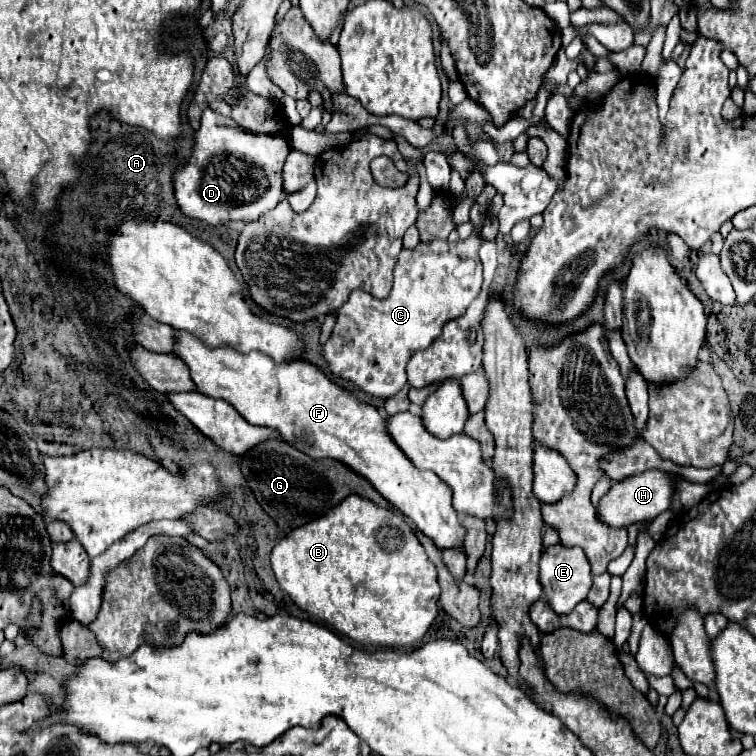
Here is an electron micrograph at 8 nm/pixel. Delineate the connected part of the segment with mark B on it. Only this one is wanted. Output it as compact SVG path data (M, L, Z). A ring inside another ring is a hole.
M349 495L323 517L295 529L271 551L271 567L281 589L309 615L365 647L415 647L437 617L437 569L429 561L411 525L395 511L381 509L359 495Z

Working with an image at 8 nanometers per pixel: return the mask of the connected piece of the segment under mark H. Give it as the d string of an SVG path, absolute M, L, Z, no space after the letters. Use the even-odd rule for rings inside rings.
M645 471L639 475L631 475L619 483L615 483L605 497L601 497L597 507L597 517L601 517L601 523L611 527L629 527L633 523L643 523L655 519L659 513L667 511L671 505L673 495L673 481L675 477L663 471Z

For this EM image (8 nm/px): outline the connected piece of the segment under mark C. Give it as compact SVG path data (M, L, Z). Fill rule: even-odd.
M471 235L465 241L449 242L447 240L433 239L429 243L419 243L415 249L403 249L399 253L399 261L395 267L395 281L393 289L387 299L371 301L371 295L355 289L345 305L337 311L337 321L329 341L323 345L323 359L329 365L329 371L335 377L351 381L363 393L387 399L401 391L407 383L405 367L413 353L427 349L447 321L463 315L473 299L481 293L483 287L483 267L479 261L479 247L483 239L481 235Z

